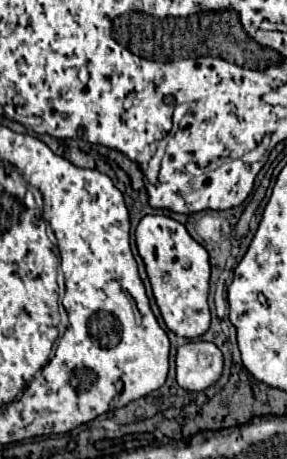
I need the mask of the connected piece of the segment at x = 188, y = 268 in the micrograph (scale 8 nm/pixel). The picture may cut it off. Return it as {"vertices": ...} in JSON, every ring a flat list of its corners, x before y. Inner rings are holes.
{"vertices":[[145,215,135,229,135,241,165,325,179,337,201,337,211,323,207,307,211,265,205,247,187,233,183,223,167,215]]}

